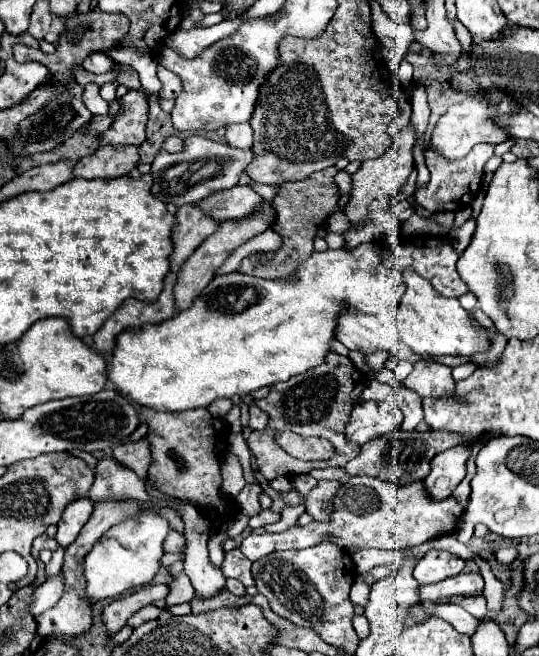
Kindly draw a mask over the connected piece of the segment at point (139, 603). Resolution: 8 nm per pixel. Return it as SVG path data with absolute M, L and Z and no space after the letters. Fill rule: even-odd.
M155 584L149 588L141 588L133 594L127 594L123 598L115 598L105 610L103 610L103 622L107 624L109 634L117 634L127 620L143 606L155 602L155 600L163 600L169 594L169 584Z

